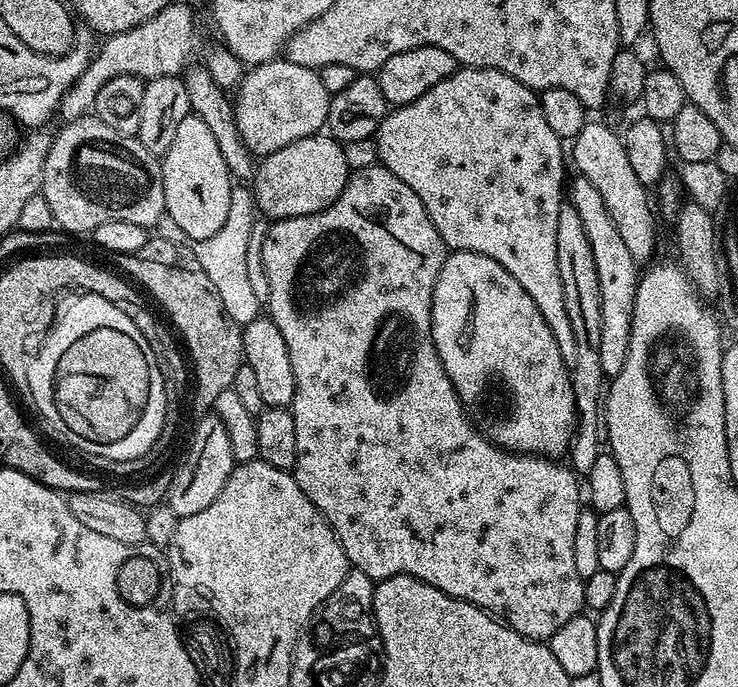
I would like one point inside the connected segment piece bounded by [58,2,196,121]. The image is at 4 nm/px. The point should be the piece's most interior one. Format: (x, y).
(158, 47)

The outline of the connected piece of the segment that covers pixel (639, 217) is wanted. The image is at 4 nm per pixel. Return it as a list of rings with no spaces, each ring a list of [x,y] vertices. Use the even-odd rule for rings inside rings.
[[[584,123],[575,140],[571,141],[570,160],[576,163],[575,171],[588,179],[597,188],[598,194],[602,194],[602,202],[606,202],[606,210],[610,210],[610,218],[614,218],[614,226],[618,226],[618,234],[625,240],[637,265],[647,265],[656,252],[658,218],[653,201],[652,204],[648,201],[649,189],[638,182],[638,174],[634,174],[630,158],[626,158],[621,133],[604,124]]]

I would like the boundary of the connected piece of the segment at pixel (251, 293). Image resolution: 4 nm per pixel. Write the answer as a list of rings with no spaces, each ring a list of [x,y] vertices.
[[[240,182],[230,190],[230,210],[226,213],[226,222],[210,238],[195,241],[200,270],[208,276],[218,289],[222,304],[233,323],[245,326],[262,312],[262,300],[256,297],[256,288],[248,277],[248,251],[253,251],[252,231],[256,228],[256,197],[247,183]]]

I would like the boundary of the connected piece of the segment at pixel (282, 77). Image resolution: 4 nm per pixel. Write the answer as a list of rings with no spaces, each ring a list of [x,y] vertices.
[[[286,58],[249,67],[234,96],[236,129],[253,156],[263,158],[290,142],[317,135],[328,122],[330,93],[315,68],[298,66]]]

